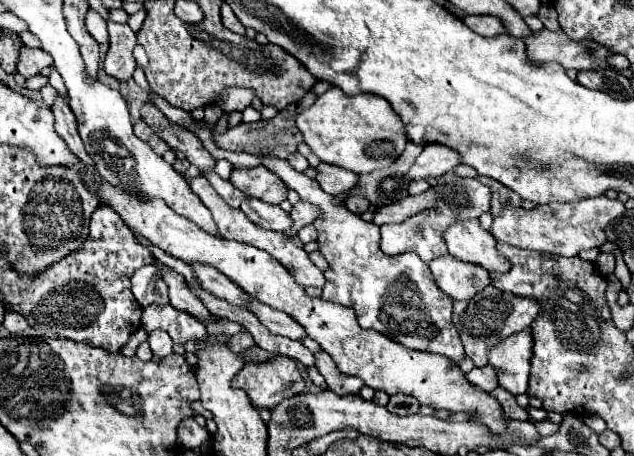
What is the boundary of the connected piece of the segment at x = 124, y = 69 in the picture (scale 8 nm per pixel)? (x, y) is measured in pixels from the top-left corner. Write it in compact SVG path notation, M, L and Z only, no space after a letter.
M108 21L110 33L110 49L104 59L104 71L120 81L128 81L136 69L132 51L136 47L136 33L128 27L128 23L120 25Z

